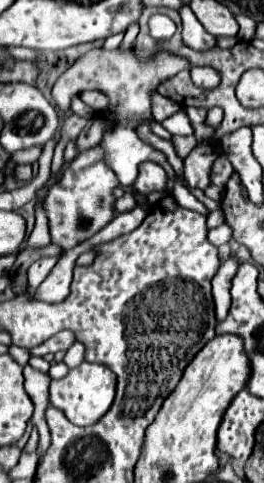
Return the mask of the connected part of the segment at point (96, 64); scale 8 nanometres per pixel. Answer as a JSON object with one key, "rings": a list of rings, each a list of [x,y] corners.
{"rings":[[[91,49],[83,57],[79,57],[52,88],[52,97],[62,111],[71,108],[71,101],[74,95],[89,89],[103,91],[109,95],[111,103],[103,111],[103,117],[117,123],[123,119],[131,121],[141,121],[141,119],[151,119],[151,91],[157,89],[157,85],[169,77],[173,77],[177,71],[187,69],[189,63],[173,53],[157,53],[149,63],[141,63],[133,51],[105,51],[105,49]]]}

